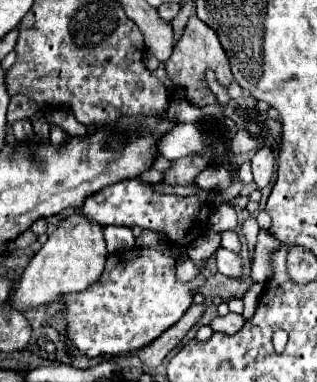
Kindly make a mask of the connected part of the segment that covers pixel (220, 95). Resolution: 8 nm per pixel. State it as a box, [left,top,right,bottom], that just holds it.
[206,70,230,105]

